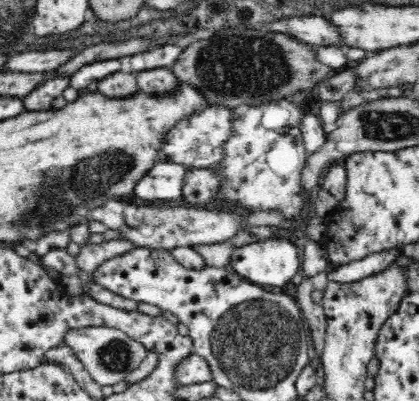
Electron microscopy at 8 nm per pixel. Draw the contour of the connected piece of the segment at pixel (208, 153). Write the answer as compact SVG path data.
M211 106L205 112L193 114L181 120L169 134L167 142L160 150L160 156L177 164L189 166L191 169L211 169L225 158L224 144L230 139L233 132L233 121L241 110L231 110L226 106Z

